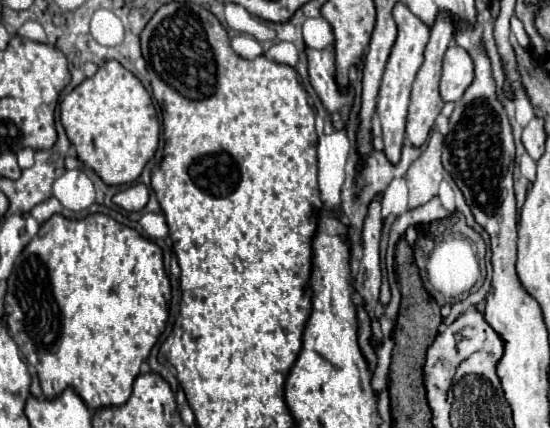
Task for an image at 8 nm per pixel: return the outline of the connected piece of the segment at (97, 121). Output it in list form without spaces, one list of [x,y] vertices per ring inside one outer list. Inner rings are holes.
[[[106,60],[92,78],[86,78],[70,94],[64,96],[60,104],[60,120],[66,128],[68,140],[74,144],[78,158],[92,168],[108,186],[120,186],[136,182],[142,174],[146,162],[154,156],[160,142],[160,122],[154,108],[154,102],[142,82],[126,70],[120,62]]]

